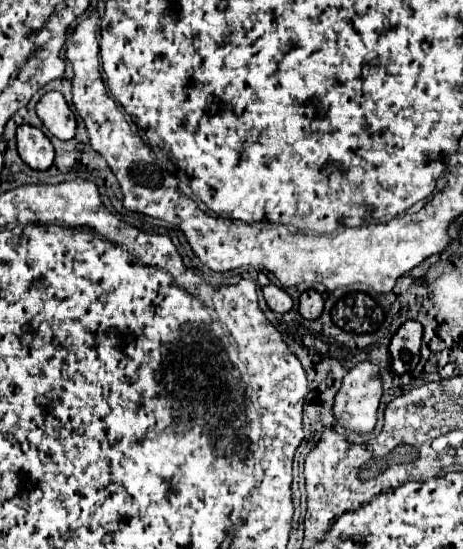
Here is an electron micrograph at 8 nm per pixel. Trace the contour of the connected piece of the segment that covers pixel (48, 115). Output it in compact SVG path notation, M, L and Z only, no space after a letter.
M57 91L45 93L37 103L37 115L43 121L43 125L63 141L69 141L75 135L77 119L69 105L65 103L65 97Z

